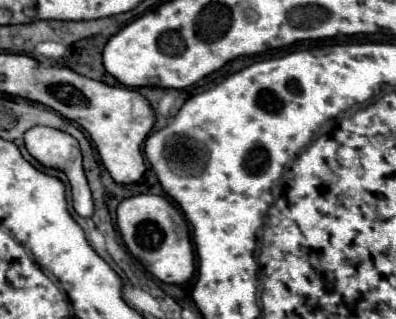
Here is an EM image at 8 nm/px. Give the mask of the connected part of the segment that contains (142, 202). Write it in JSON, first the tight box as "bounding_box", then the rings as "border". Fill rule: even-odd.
{"bounding_box":[117,195,195,283],"border":[[[135,195],[123,199],[117,207],[117,229],[129,253],[163,283],[187,283],[195,271],[195,257],[189,239],[189,229],[179,213],[165,197]]]}

